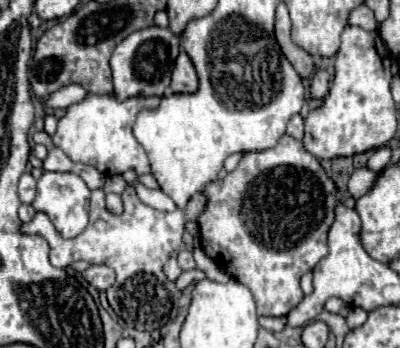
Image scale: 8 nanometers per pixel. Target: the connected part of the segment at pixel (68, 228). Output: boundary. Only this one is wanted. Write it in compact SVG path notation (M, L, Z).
M44 171L44 175L38 179L38 193L32 207L36 211L46 213L62 237L76 237L88 225L88 203L90 203L90 189L78 175Z

